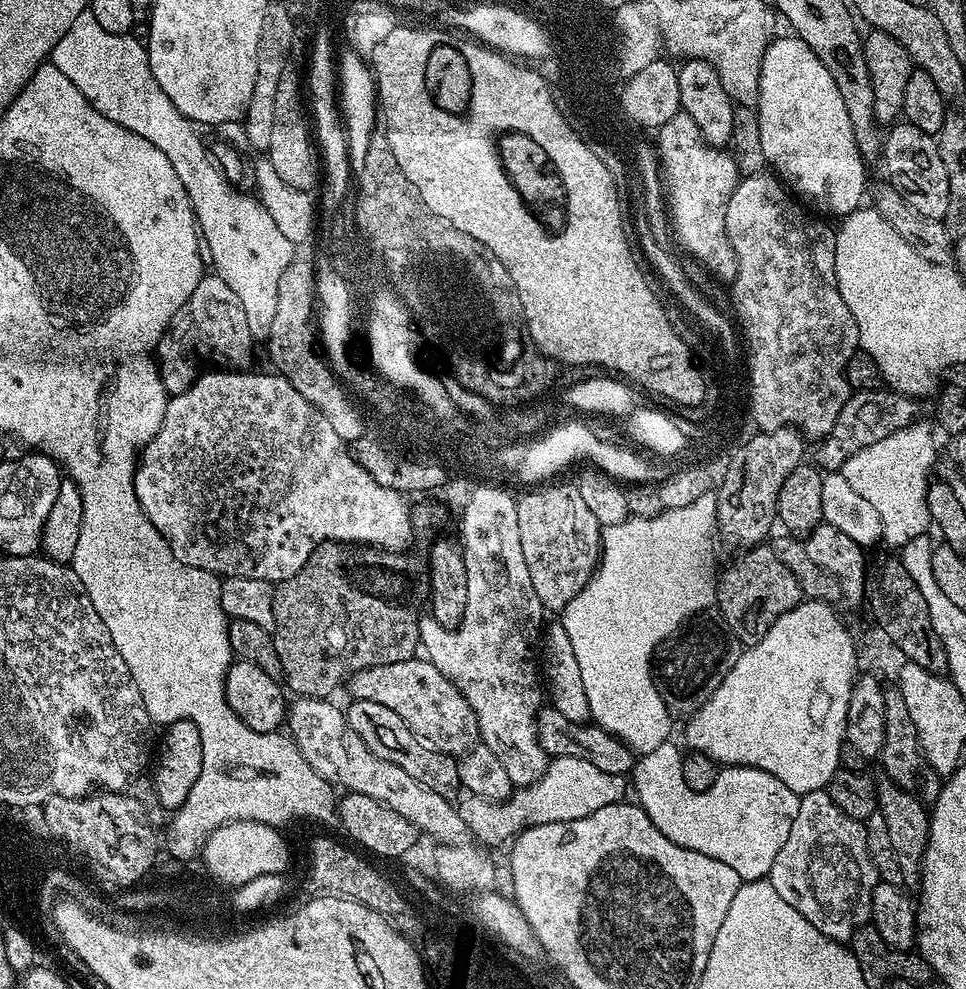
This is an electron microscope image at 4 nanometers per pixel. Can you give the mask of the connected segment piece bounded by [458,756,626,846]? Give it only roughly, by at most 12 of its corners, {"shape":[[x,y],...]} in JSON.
{"shape":[[558,756],[506,800],[458,807],[481,845],[586,818],[625,799],[623,776]]}

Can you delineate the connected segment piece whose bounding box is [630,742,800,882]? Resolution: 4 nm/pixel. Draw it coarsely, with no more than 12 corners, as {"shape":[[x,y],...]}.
{"shape":[[654,746],[630,784],[670,842],[767,877],[800,805],[774,774],[724,766],[705,792]]}

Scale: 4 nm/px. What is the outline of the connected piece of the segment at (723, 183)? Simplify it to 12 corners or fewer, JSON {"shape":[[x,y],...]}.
{"shape":[[690,114],[658,129],[670,228],[724,282],[726,206],[741,179]]}

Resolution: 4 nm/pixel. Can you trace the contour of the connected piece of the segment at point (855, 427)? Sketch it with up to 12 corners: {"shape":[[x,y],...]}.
{"shape":[[852,392],[815,463],[840,470],[846,454],[917,419],[913,397]]}

